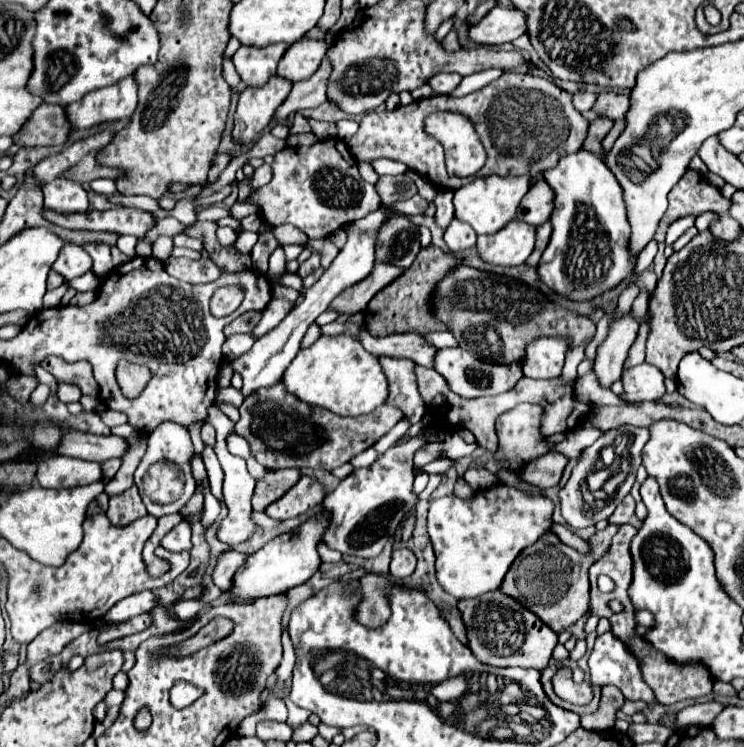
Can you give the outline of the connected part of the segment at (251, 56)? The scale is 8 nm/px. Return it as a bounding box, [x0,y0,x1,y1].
[233,45,289,85]

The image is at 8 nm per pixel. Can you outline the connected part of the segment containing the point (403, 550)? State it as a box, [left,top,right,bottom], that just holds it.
[391,547,415,581]

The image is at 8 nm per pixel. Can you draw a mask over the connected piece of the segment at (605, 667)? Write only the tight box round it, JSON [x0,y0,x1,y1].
[589,631,655,703]

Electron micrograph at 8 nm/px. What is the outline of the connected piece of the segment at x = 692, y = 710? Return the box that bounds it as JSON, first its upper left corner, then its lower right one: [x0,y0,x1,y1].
[677,701,725,727]

